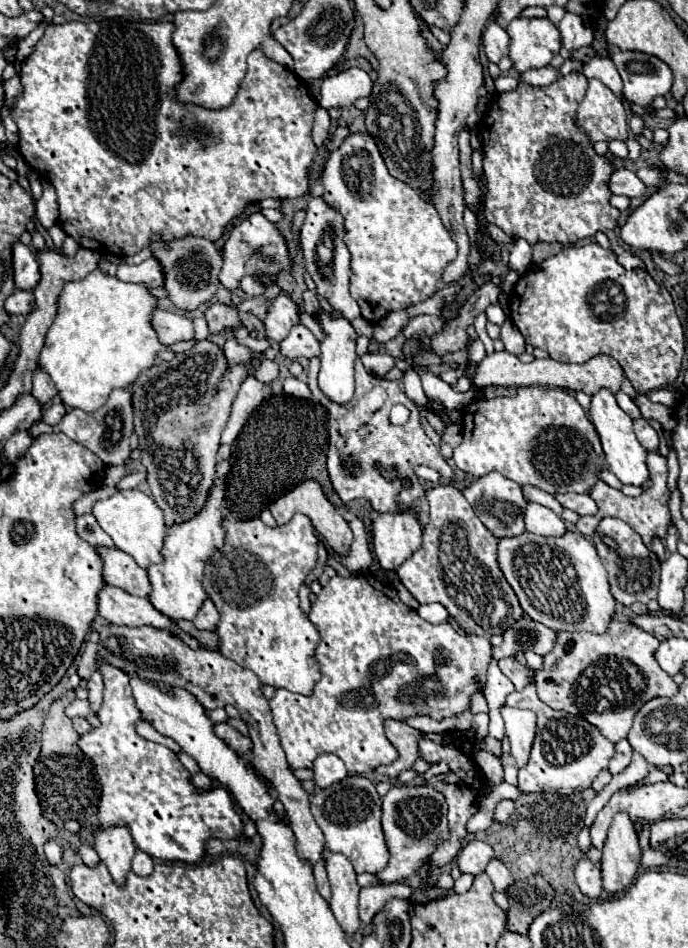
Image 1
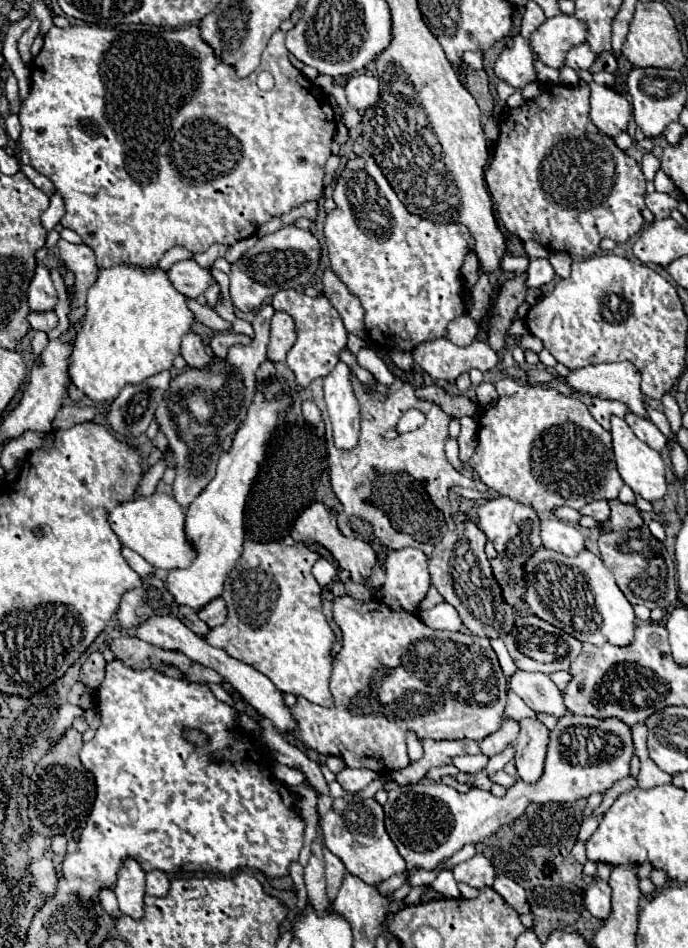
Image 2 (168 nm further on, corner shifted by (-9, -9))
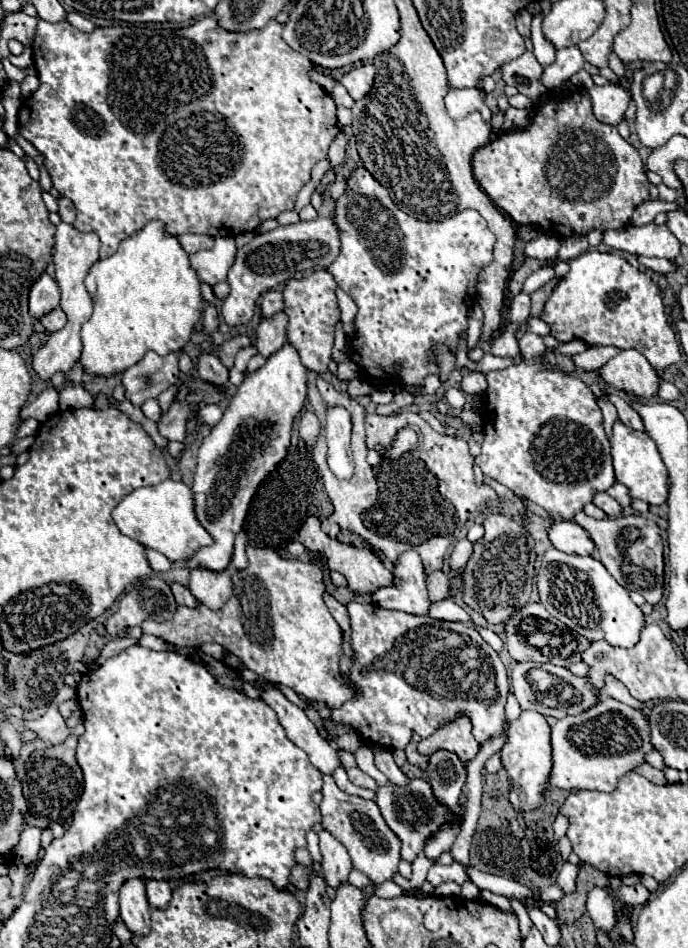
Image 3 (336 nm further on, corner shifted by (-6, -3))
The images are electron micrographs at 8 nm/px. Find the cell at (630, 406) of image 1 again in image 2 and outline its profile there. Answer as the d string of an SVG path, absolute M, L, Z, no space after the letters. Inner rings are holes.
M592 398L590 406L588 406L590 414L594 416L594 420L602 426L602 428L610 428L610 416L616 415L624 418L629 412L629 408L621 402L602 400L602 398Z

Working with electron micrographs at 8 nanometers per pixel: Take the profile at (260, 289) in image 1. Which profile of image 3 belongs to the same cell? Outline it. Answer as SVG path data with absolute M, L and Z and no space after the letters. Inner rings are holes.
M315 270L311 276L301 278L301 280L289 280L283 288L285 296L285 314L289 316L287 324L287 338L289 342L305 342L305 348L299 346L299 356L305 364L305 368L325 374L327 364L331 360L331 350L333 350L333 332L335 324L341 320L341 312L337 306L337 296L335 296L337 282L327 270Z

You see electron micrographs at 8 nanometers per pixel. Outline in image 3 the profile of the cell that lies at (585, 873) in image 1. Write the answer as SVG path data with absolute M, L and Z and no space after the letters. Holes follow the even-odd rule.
M593 888L587 900L587 914L597 930L609 932L617 924L617 906L605 888Z

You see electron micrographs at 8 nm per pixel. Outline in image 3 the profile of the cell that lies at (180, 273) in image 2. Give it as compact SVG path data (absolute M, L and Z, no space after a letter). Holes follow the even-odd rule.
M231 236L215 238L215 246L211 250L199 250L191 256L191 264L199 272L201 282L215 286L227 280L227 272L235 262L235 252L237 246Z

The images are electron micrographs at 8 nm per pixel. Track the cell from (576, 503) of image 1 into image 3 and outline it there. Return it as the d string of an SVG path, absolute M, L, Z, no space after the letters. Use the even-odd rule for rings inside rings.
M597 494L595 498L593 498L593 504L595 506L599 506L607 516L621 516L621 512L623 512L623 508L621 508L621 504L615 500L615 498L611 498L609 494Z

